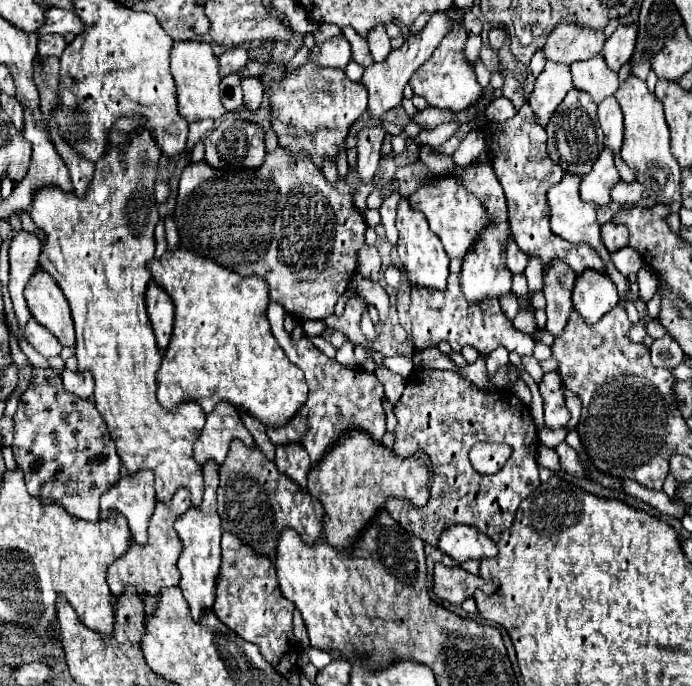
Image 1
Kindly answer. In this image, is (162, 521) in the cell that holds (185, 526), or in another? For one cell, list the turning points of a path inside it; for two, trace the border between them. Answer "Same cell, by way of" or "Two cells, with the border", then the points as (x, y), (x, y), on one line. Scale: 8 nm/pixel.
Two cells, with the border (179, 585), (181, 574), (177, 563), (183, 546), (173, 525), (176, 518), (184, 515), (184, 512), (187, 512), (191, 505)

